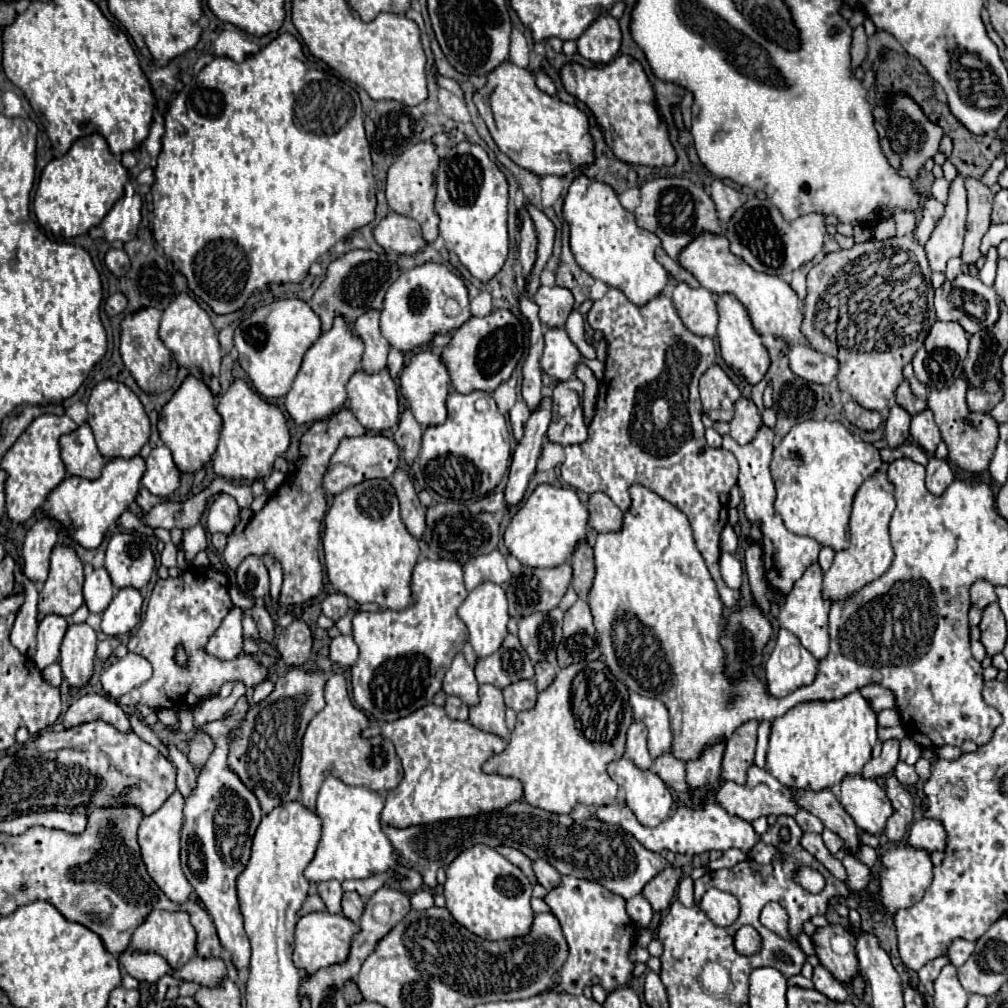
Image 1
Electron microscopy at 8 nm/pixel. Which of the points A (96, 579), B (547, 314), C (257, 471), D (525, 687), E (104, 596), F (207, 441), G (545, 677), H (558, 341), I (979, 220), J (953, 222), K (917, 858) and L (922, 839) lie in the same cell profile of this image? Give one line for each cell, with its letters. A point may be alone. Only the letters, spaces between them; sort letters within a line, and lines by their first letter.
A E
B
C
D
F
G
H
I
J
K
L

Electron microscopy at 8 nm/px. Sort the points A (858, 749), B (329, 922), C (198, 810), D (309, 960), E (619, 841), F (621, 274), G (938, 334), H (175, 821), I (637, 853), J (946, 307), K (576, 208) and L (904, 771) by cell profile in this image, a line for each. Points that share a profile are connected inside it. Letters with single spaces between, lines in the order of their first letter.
A
B D
C
E I
F K
G
H
J
L

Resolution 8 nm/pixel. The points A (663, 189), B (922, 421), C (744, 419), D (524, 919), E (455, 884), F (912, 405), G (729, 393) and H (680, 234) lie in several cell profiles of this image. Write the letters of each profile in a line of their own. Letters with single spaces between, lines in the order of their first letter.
A H
B
C
D E
F
G

